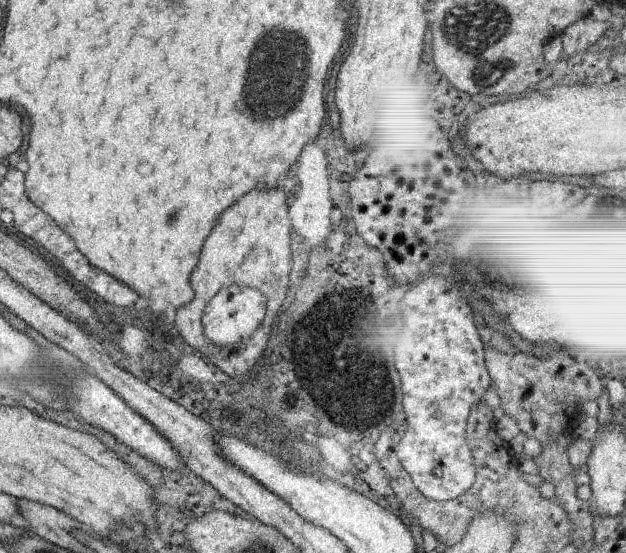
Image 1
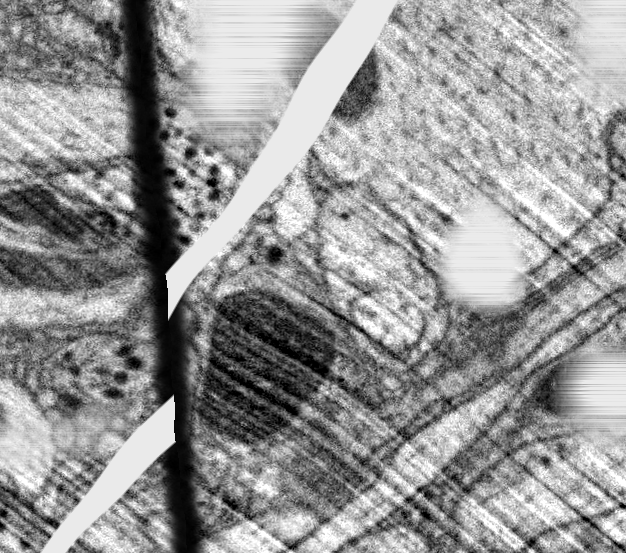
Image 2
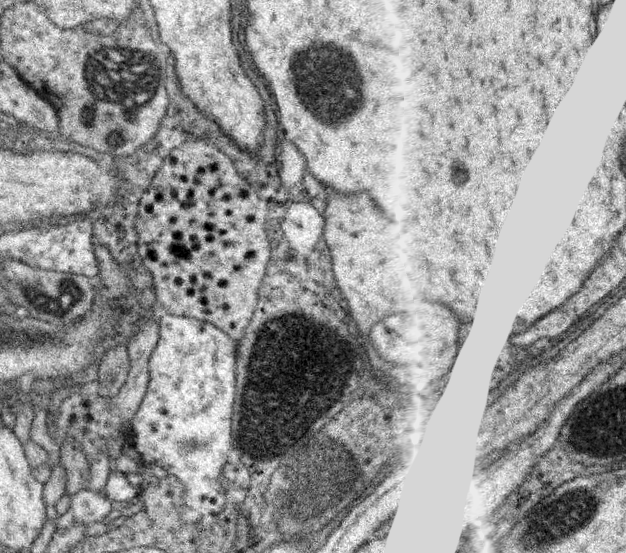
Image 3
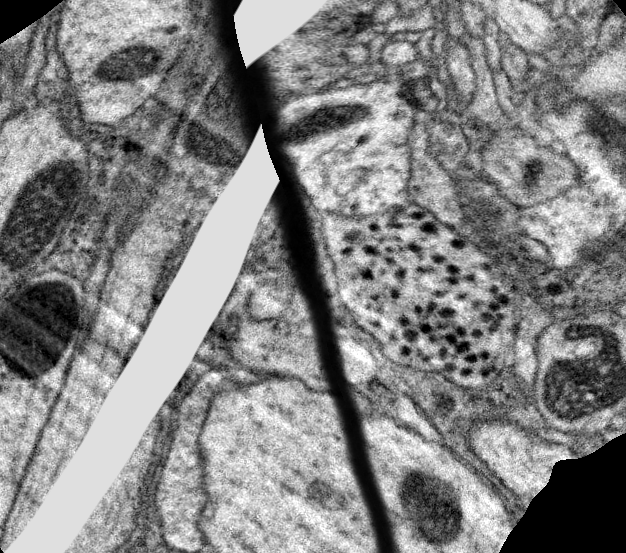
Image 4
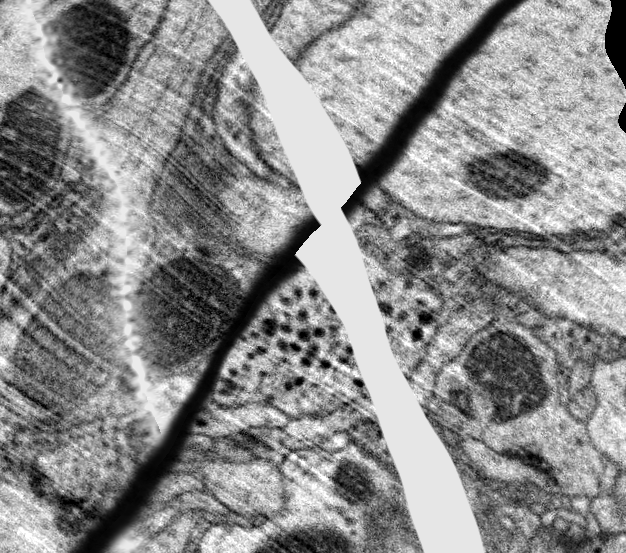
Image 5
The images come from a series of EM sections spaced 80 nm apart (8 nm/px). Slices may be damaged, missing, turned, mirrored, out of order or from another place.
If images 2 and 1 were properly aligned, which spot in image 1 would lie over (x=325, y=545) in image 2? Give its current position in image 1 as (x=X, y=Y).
(x=297, y=531)

